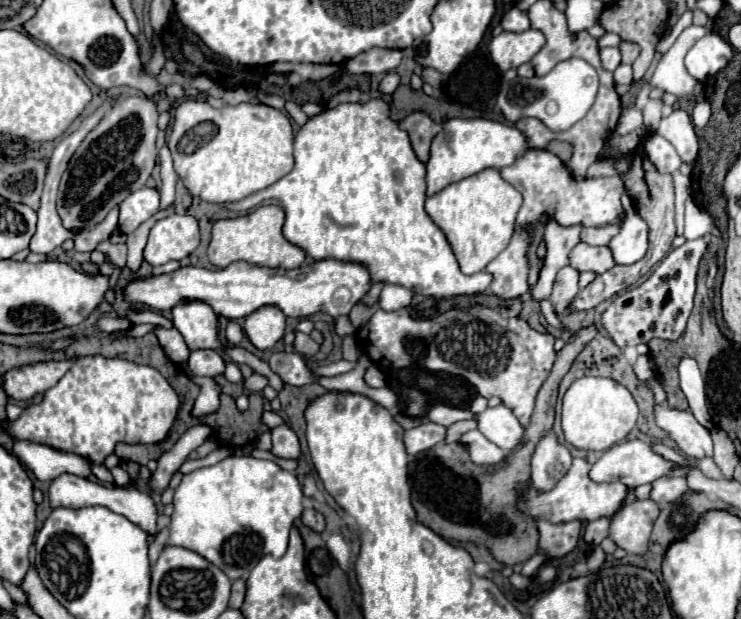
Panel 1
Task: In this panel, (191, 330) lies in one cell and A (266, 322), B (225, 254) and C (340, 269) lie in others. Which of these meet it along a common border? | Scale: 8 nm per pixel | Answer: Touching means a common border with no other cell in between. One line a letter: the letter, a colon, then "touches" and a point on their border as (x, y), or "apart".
A: apart
B: apart
C: touches (199, 301)

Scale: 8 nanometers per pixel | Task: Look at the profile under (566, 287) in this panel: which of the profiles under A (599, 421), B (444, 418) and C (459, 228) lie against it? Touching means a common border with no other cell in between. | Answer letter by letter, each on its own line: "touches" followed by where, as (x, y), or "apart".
A: apart
B: apart
C: apart

